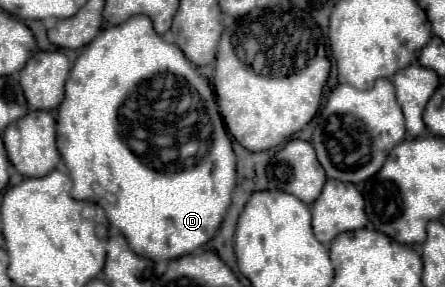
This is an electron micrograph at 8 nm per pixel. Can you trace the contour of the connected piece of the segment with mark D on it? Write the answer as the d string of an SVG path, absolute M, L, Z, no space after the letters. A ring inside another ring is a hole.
M132 16L128 18L124 24L118 24L118 26L110 26L110 28L104 28L84 50L82 54L76 58L72 70L70 70L70 76L66 80L66 92L64 92L64 100L58 108L58 150L64 164L66 164L66 170L74 182L74 188L72 188L72 198L76 200L93 200L99 204L105 211L106 218L110 224L114 224L128 240L128 244L132 246L132 250L136 250L136 254L144 254L146 258L152 258L152 260L172 260L172 258L180 258L180 254L190 254L194 252L198 246L206 244L218 230L228 206L230 206L230 198L232 198L232 190L236 186L236 156L232 152L232 144L230 144L230 138L226 134L226 128L224 128L224 122L218 114L218 108L216 108L216 102L214 102L214 92L212 88L208 86L208 80L202 78L196 70L196 66L192 66L192 62L188 62L188 58L184 58L182 50L176 46L176 44L170 44L166 40L162 40L154 26L152 26L152 20L148 16ZM162 126L162 128L174 128L178 132L186 132L186 136L192 136L192 132L198 132L198 150L196 150L196 166L180 166L178 162L172 164L172 166L148 166L146 162L142 162L142 158L132 152L130 148L130 140L146 140L144 136L148 136L148 130L150 128L156 128Z

